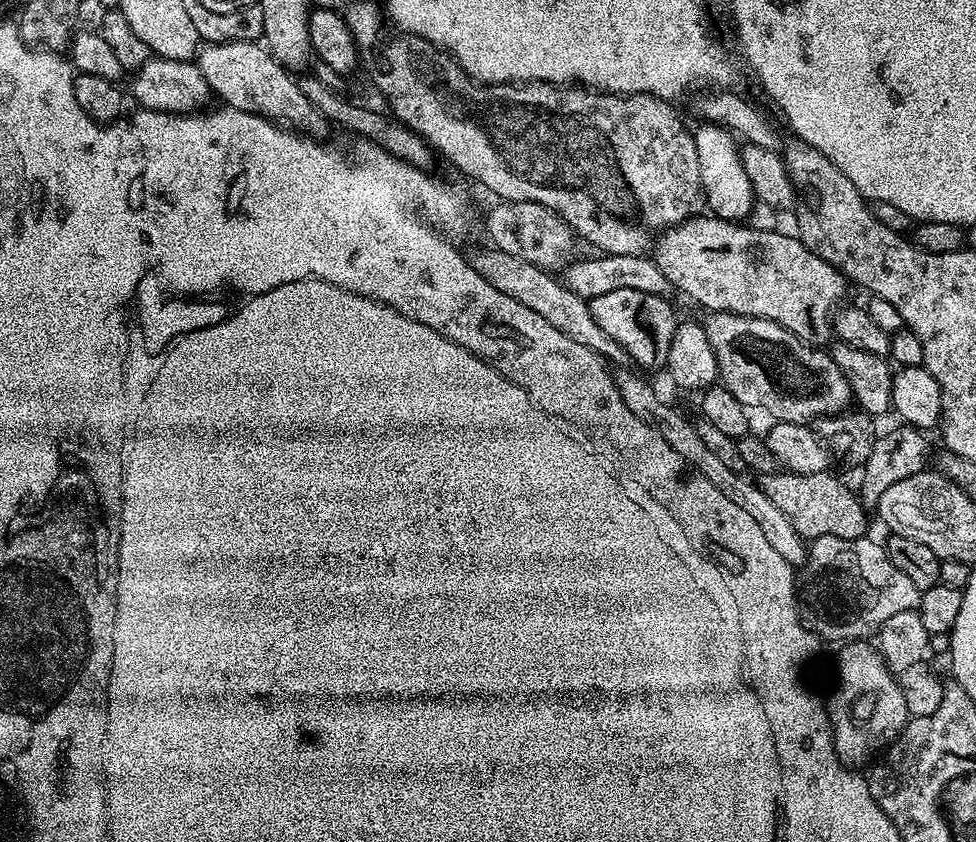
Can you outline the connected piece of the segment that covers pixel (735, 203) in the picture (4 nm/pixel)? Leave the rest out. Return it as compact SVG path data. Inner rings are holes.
M704 122L699 126L701 128L695 129L694 135L707 211L719 216L721 220L747 221L747 216L752 212L754 197L750 178L746 178L746 170L740 161L737 137L727 128L719 128L716 124Z

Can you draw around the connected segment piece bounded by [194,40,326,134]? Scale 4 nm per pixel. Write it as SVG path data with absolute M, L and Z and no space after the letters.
M227 40L224 43L205 43L199 49L194 63L200 68L202 78L209 84L211 95L229 108L253 112L267 120L303 130L308 134L320 134L326 120L306 100L296 85L297 77L283 68L272 57L267 47L251 40Z

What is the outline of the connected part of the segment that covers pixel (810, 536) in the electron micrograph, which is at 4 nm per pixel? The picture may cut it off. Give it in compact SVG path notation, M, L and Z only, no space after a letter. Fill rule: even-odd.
M777 470L763 477L758 484L759 491L770 498L770 502L782 510L791 526L805 541L811 542L823 536L858 540L868 528L868 516L860 497L839 480L831 471L818 474L798 474Z

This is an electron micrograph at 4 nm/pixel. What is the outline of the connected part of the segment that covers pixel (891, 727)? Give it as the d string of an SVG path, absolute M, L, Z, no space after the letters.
M848 642L834 658L834 665L842 671L844 685L838 689L838 715L841 727L838 738L838 751L844 755L844 760L868 760L871 752L876 752L879 744L884 744L886 738L897 738L903 732L910 719L906 710L906 701L902 698L899 679L887 667L880 652L868 642Z

